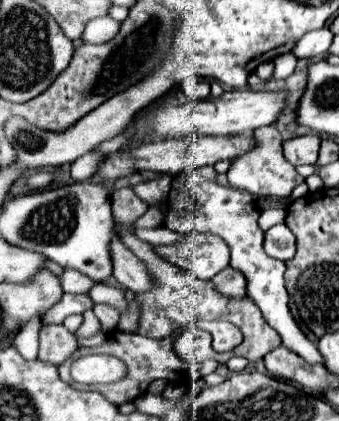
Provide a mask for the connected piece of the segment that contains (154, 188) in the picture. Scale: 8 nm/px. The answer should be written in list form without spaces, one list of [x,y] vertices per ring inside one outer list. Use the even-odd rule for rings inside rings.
[[[161,174],[155,180],[147,180],[147,182],[133,186],[133,190],[147,204],[159,204],[161,200],[167,200],[167,194],[171,190],[171,180],[173,178],[169,174]]]

